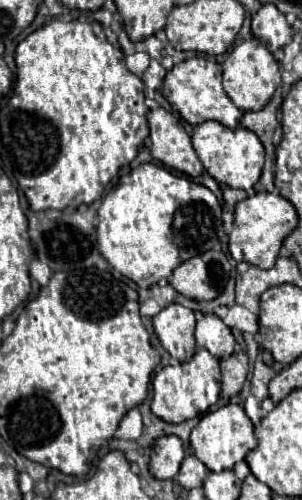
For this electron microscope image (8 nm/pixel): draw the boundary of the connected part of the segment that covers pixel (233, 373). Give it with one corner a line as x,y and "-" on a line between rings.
237,346
235,352
229,358
221,360
221,372
223,372
221,394
227,396
227,398
239,394
243,384
245,384
245,380
247,380
247,370
249,370
247,352

